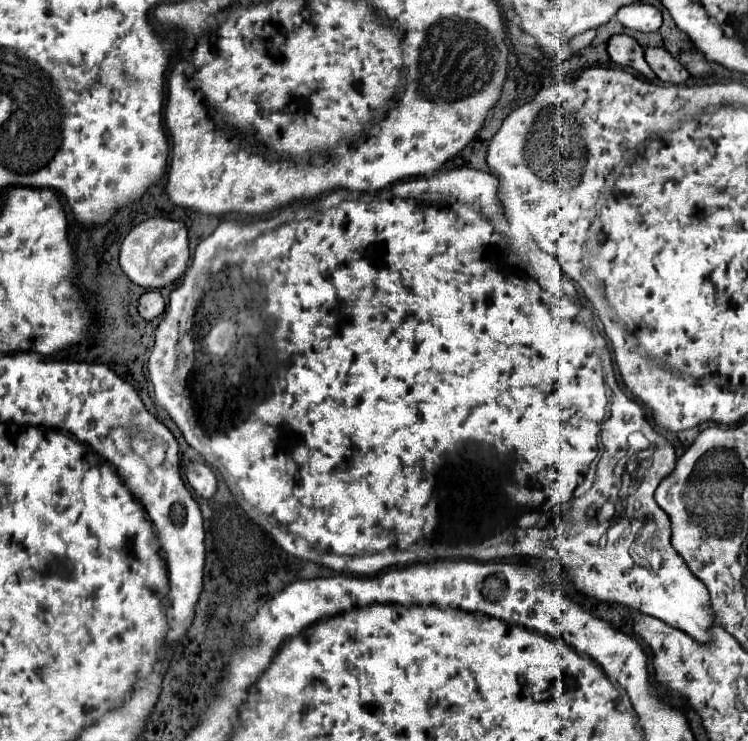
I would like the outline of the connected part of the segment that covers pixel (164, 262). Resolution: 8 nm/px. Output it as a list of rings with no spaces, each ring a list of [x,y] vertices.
[[[149,218],[137,224],[123,240],[119,264],[121,270],[143,288],[163,288],[173,284],[187,268],[189,246],[187,246],[187,228],[183,222],[169,218]]]

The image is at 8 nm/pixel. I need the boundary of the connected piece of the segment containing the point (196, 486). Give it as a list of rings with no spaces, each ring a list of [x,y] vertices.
[[[183,458],[181,466],[183,466],[183,474],[185,474],[189,486],[195,490],[197,496],[209,500],[217,492],[217,478],[205,462]]]

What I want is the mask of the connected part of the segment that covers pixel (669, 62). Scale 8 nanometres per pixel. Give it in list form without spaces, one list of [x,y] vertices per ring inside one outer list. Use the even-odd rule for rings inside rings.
[[[645,48],[645,60],[663,82],[679,84],[689,78],[685,66],[681,66],[665,48]]]

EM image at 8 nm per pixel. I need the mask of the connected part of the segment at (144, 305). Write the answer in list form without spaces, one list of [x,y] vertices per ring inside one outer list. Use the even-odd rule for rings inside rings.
[[[151,290],[151,292],[145,292],[139,298],[137,310],[139,310],[139,314],[145,320],[153,320],[153,318],[157,318],[165,310],[165,302],[163,302],[163,298],[161,298],[161,294],[157,290]]]

